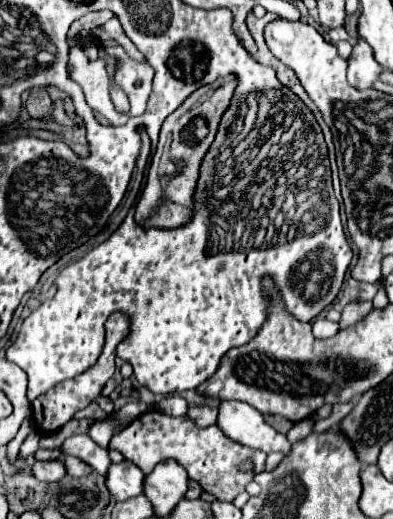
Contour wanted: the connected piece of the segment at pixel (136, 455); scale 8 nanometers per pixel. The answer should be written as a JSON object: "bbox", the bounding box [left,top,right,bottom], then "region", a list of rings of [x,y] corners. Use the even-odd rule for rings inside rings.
{"bbox":[111,411,267,501],"region":[[[147,411],[139,415],[131,425],[123,429],[123,433],[111,439],[111,447],[121,451],[125,459],[139,465],[141,471],[145,471],[145,475],[151,473],[159,461],[177,459],[185,467],[189,479],[197,481],[203,491],[215,495],[219,501],[233,501],[241,491],[245,491],[245,485],[251,481],[249,473],[239,473],[242,461],[251,458],[255,461],[255,471],[259,473],[265,471],[267,458],[263,451],[253,450],[245,445],[239,445],[237,441],[231,441],[217,425],[201,429],[189,417],[169,417],[159,411]]]}

